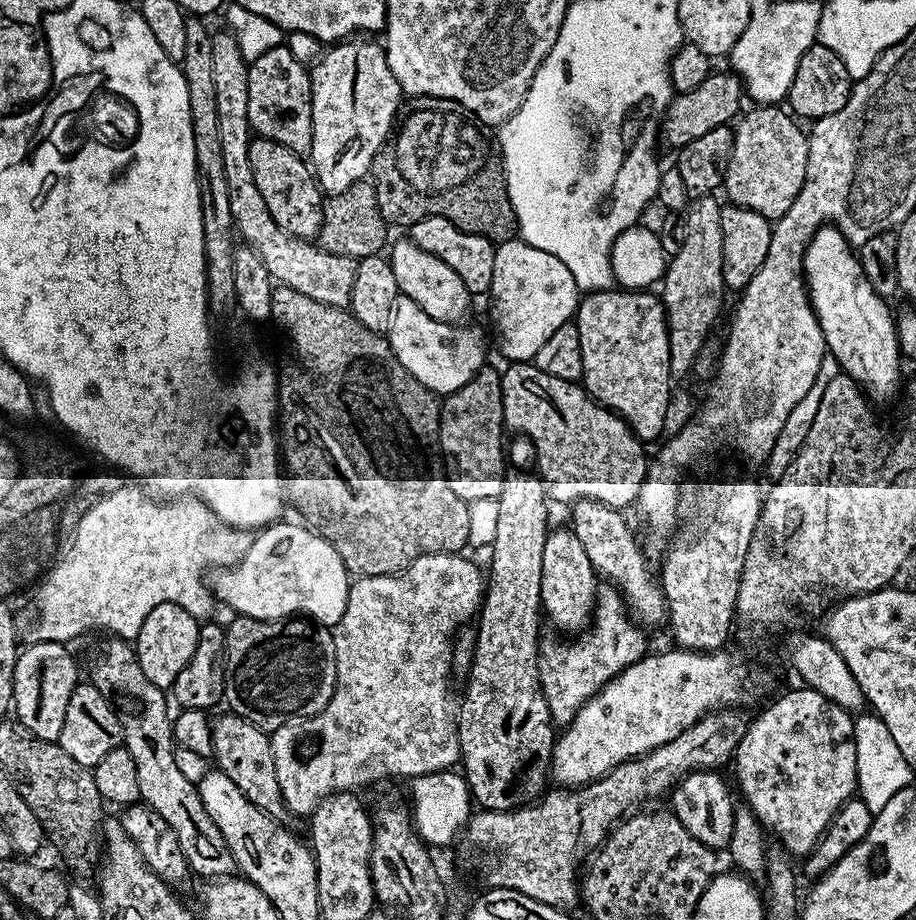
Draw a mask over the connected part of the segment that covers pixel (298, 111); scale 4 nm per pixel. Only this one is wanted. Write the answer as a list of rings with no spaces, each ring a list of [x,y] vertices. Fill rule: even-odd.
[[[281,46],[274,50],[266,50],[262,58],[251,61],[248,65],[250,78],[250,126],[253,133],[261,140],[273,140],[286,146],[291,152],[301,154],[312,150],[312,78],[309,69],[288,49]]]

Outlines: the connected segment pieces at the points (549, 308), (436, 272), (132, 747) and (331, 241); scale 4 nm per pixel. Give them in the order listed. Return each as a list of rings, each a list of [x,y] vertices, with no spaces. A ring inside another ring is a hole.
[[[513,238],[495,247],[493,277],[488,291],[492,296],[492,318],[498,348],[509,363],[529,363],[546,339],[575,317],[582,293],[574,276],[554,254]]]
[[[404,238],[393,246],[392,252],[390,248],[390,259],[401,296],[410,298],[410,302],[418,302],[418,306],[422,306],[426,314],[436,316],[438,322],[460,324],[463,321],[463,316],[468,312],[470,293],[462,278],[458,278],[458,274],[454,274],[442,258],[434,258],[434,254],[419,248],[412,239]]]
[[[104,638],[100,644],[100,657],[92,664],[91,684],[100,691],[102,698],[110,702],[114,714],[124,731],[123,747],[130,750],[134,757],[134,766],[138,766],[138,790],[140,800],[151,808],[168,823],[170,831],[177,836],[178,845],[181,847],[182,854],[188,860],[188,867],[193,873],[204,878],[223,878],[231,876],[237,871],[236,859],[234,854],[230,854],[230,846],[226,846],[226,838],[222,838],[222,830],[214,826],[214,818],[206,814],[206,806],[202,806],[200,789],[192,784],[185,776],[178,771],[178,765],[174,763],[172,753],[174,741],[172,739],[173,717],[168,716],[169,697],[165,689],[154,686],[146,674],[142,674],[142,666],[138,666],[136,661],[135,647],[129,641],[119,638]]]
[[[362,179],[346,186],[346,190],[327,197],[318,244],[330,254],[357,258],[374,256],[385,251],[384,239],[388,236],[387,231],[389,229],[378,210],[376,188],[367,179]]]

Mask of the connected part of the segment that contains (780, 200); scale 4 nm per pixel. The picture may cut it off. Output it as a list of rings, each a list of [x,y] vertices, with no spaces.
[[[752,106],[747,112],[748,109],[734,124],[730,162],[726,166],[722,188],[728,191],[727,199],[731,203],[754,210],[775,222],[794,206],[794,198],[798,198],[804,185],[808,138],[805,129],[800,129],[783,107]]]

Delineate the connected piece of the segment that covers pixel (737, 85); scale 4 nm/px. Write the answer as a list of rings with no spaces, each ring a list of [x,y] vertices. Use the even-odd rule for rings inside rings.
[[[727,71],[719,72],[708,76],[702,86],[673,95],[660,121],[658,133],[659,139],[663,143],[665,140],[673,150],[684,148],[694,142],[694,138],[702,138],[702,134],[707,134],[710,130],[718,130],[718,126],[731,125],[741,115],[740,103],[745,103],[746,93],[740,77]]]

